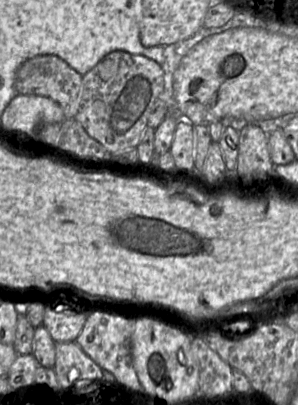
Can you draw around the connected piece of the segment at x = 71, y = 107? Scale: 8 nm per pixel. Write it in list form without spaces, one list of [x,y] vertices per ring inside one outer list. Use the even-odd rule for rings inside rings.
[[[42,55],[28,59],[16,72],[16,93],[49,97],[62,108],[65,119],[74,119],[78,112],[81,85],[82,75],[55,55]]]

